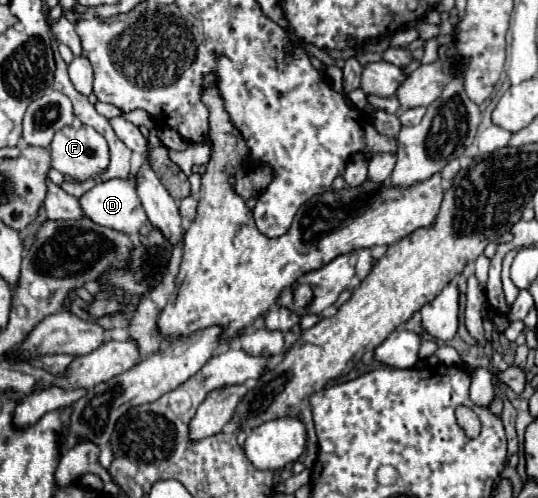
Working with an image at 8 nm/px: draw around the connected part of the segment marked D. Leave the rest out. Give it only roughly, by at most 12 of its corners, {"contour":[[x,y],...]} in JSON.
{"contour":[[132,180],[80,198],[94,224],[138,234],[146,212]]}

